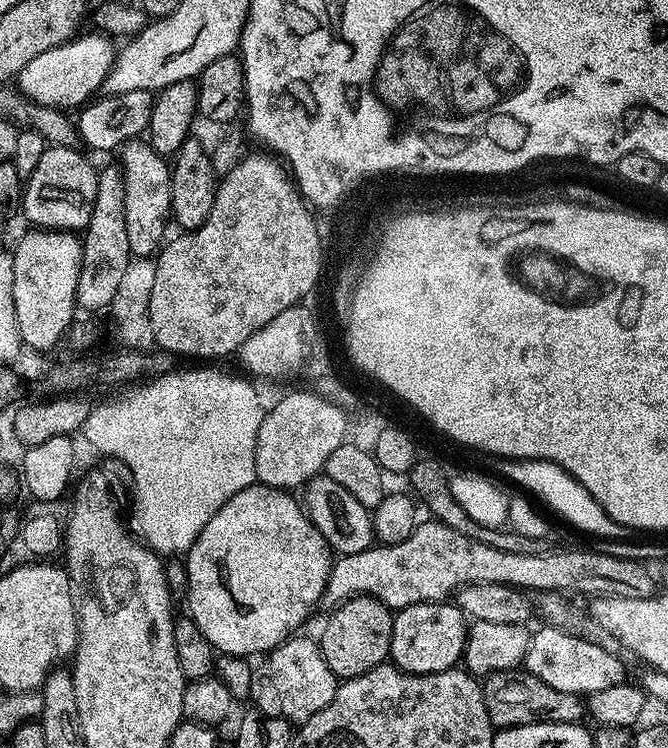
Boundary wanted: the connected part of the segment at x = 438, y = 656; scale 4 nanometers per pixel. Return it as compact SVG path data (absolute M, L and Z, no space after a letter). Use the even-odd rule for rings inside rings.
M433 602L406 606L392 617L391 663L410 674L434 674L455 668L461 663L466 636L466 617L455 603Z

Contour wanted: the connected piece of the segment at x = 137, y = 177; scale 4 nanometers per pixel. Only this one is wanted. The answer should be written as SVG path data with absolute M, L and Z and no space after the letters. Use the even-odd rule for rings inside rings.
M147 142L129 143L123 152L122 167L126 182L126 234L130 238L130 250L133 257L152 258L159 253L169 235L168 224L170 225L169 216L172 211L170 198L172 169L169 161L156 153Z

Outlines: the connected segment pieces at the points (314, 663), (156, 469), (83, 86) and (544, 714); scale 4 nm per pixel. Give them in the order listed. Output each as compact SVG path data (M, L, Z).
M297 635L272 649L255 665L251 673L250 700L255 707L268 716L280 716L284 720L299 726L309 720L318 710L322 710L334 698L337 676L326 666L322 658L320 645L315 639Z
M220 366L192 367L196 368L153 375L117 391L113 400L104 400L93 407L82 429L82 436L88 439L90 447L101 452L101 457L126 462L134 474L132 492L136 497L136 509L132 512L131 531L164 558L180 558L188 553L206 522L210 522L238 490L246 490L257 483L255 446L266 404L260 401L251 379L231 376L216 368Z
M77 35L38 54L38 58L30 58L18 77L20 91L31 103L47 108L76 110L89 103L103 89L104 80L112 72L118 57L118 48L111 44L113 41L107 35L95 35Z
M524 670L515 674L493 674L487 677L483 690L490 722L500 730L511 730L519 724L580 724L586 716L586 704L581 697L554 690Z

